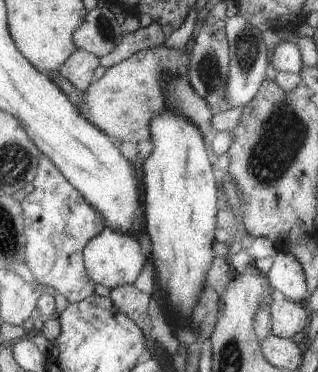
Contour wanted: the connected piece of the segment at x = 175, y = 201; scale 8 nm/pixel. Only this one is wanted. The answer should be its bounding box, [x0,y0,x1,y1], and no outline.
[144,108,219,317]

